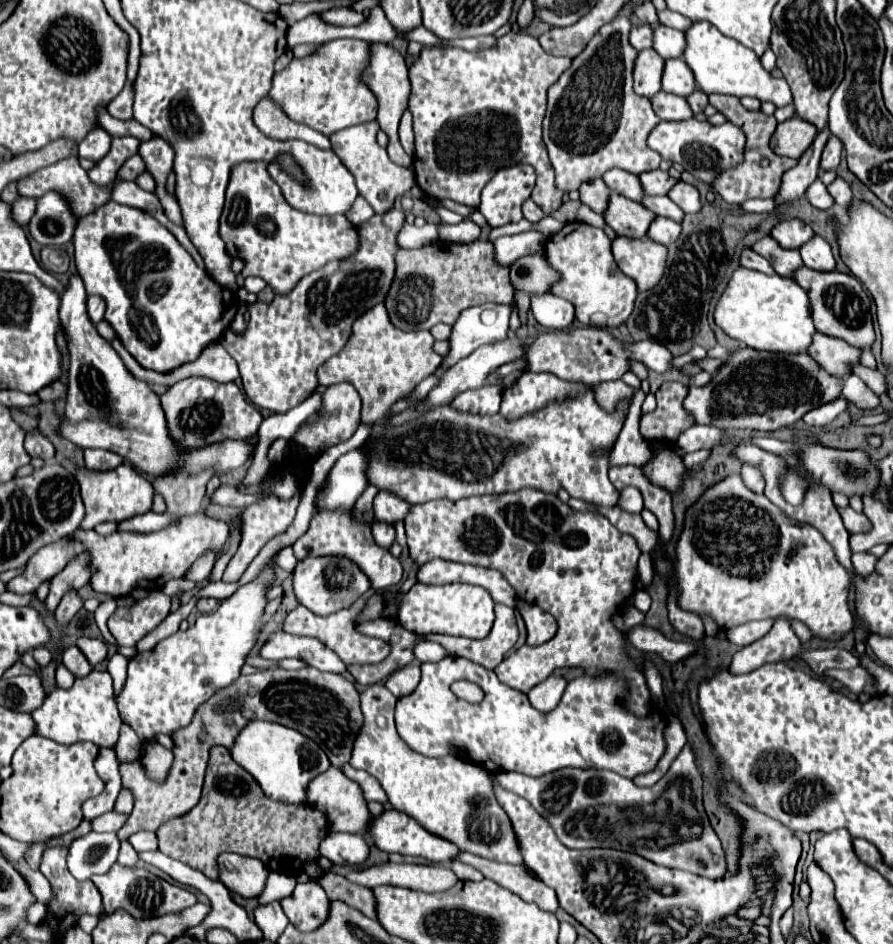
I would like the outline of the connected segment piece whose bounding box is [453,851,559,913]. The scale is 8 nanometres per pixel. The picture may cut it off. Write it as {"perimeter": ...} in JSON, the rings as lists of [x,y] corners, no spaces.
{"perimeter":[[[467,851],[457,853],[453,857],[453,861],[473,865],[475,869],[479,869],[485,875],[485,879],[495,881],[497,885],[509,889],[511,893],[519,895],[527,903],[539,905],[547,913],[555,913],[559,907],[555,891],[551,887],[547,887],[531,869],[527,869],[523,865],[501,865],[501,863],[493,863],[483,857],[471,855]]]}

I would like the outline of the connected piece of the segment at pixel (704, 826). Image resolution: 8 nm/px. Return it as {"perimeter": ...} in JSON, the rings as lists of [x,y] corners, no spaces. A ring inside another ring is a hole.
{"perimeter":[[[688,744],[673,761],[667,775],[653,787],[635,787],[631,779],[599,769],[567,767],[543,775],[543,811],[537,813],[547,819],[551,827],[555,827],[559,841],[569,849],[613,845],[633,853],[641,849],[637,855],[665,867],[683,869],[709,879],[723,879],[731,875],[725,867],[721,841],[711,829],[707,813],[703,809],[703,777]],[[611,809],[617,809],[621,813],[621,821],[609,817]],[[611,835],[617,837],[611,841]]]}

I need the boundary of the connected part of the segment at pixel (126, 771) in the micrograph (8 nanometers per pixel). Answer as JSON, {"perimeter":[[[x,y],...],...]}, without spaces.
{"perimeter":[[[273,667],[247,677],[239,677],[231,687],[217,691],[207,703],[203,703],[187,727],[171,733],[175,759],[165,781],[155,783],[153,779],[149,779],[141,765],[141,759],[125,761],[119,765],[121,783],[133,793],[135,807],[125,825],[117,831],[117,837],[127,839],[141,829],[157,831],[163,821],[179,817],[193,809],[201,797],[209,749],[213,745],[223,745],[229,749],[235,741],[235,735],[239,735],[239,731],[251,719],[277,721],[285,727],[303,731],[303,735],[315,739],[315,743],[319,743],[319,747],[327,751],[331,765],[341,767],[351,759],[351,747],[363,723],[363,713],[359,707],[359,693],[355,685],[343,675],[323,673],[313,667],[305,667],[299,671]]]}

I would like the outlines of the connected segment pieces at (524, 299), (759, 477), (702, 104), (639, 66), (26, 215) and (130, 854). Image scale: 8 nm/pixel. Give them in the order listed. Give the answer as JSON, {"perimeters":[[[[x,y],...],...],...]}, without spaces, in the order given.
{"perimeters":[[[[516,292],[515,300],[519,309],[519,317],[522,324],[527,322],[527,312],[530,310],[530,297],[524,292]]],[[[743,463],[743,467],[741,467],[741,477],[743,477],[743,481],[747,483],[747,487],[749,487],[751,491],[755,491],[755,493],[763,493],[765,479],[763,479],[763,473],[761,473],[755,465],[751,465],[751,463]]],[[[695,89],[695,91],[687,97],[687,103],[689,103],[693,115],[697,115],[697,117],[701,117],[701,115],[703,115],[703,109],[709,105],[709,103],[707,103],[707,95],[705,95],[703,91],[699,91],[699,89]]],[[[653,49],[639,51],[633,67],[633,89],[637,95],[651,97],[661,91],[659,75],[663,75],[663,59]]],[[[17,197],[11,205],[11,219],[15,223],[23,223],[23,227],[27,225],[27,219],[31,219],[35,211],[35,199],[29,199],[29,197]]],[[[121,841],[121,849],[119,849],[119,857],[117,857],[117,863],[119,865],[127,865],[127,867],[133,867],[137,863],[137,851],[131,847],[131,843],[127,841]]]]}

